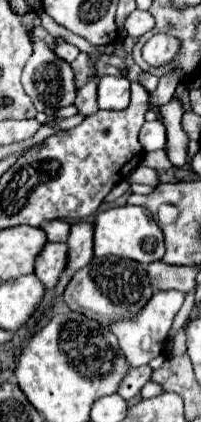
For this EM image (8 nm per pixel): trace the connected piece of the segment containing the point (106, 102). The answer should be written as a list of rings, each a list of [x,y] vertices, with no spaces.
[[[105,75],[99,79],[99,109],[125,109],[129,105],[131,89],[127,77]]]

